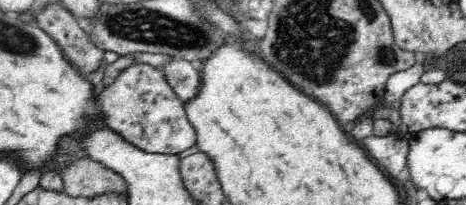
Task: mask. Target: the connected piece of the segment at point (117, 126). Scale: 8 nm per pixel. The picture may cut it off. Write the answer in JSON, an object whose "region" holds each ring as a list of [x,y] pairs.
{"region":[[[133,63],[125,67],[97,99],[105,127],[146,153],[176,155],[196,145],[195,130],[189,125],[184,102],[172,91],[163,72],[151,65]]]}

